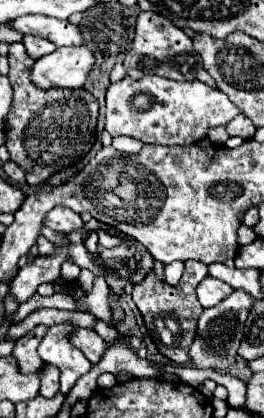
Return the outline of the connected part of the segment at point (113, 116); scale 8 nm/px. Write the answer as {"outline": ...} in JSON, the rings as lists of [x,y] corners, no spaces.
{"outline":[[[146,75],[142,79],[124,77],[122,81],[116,81],[106,91],[106,131],[112,137],[128,135],[134,139],[140,139],[142,143],[156,143],[156,145],[192,145],[206,137],[206,131],[210,127],[226,125],[230,119],[238,115],[238,107],[228,99],[226,93],[222,93],[216,87],[210,87],[198,79],[194,81],[172,81],[158,75]]]}

